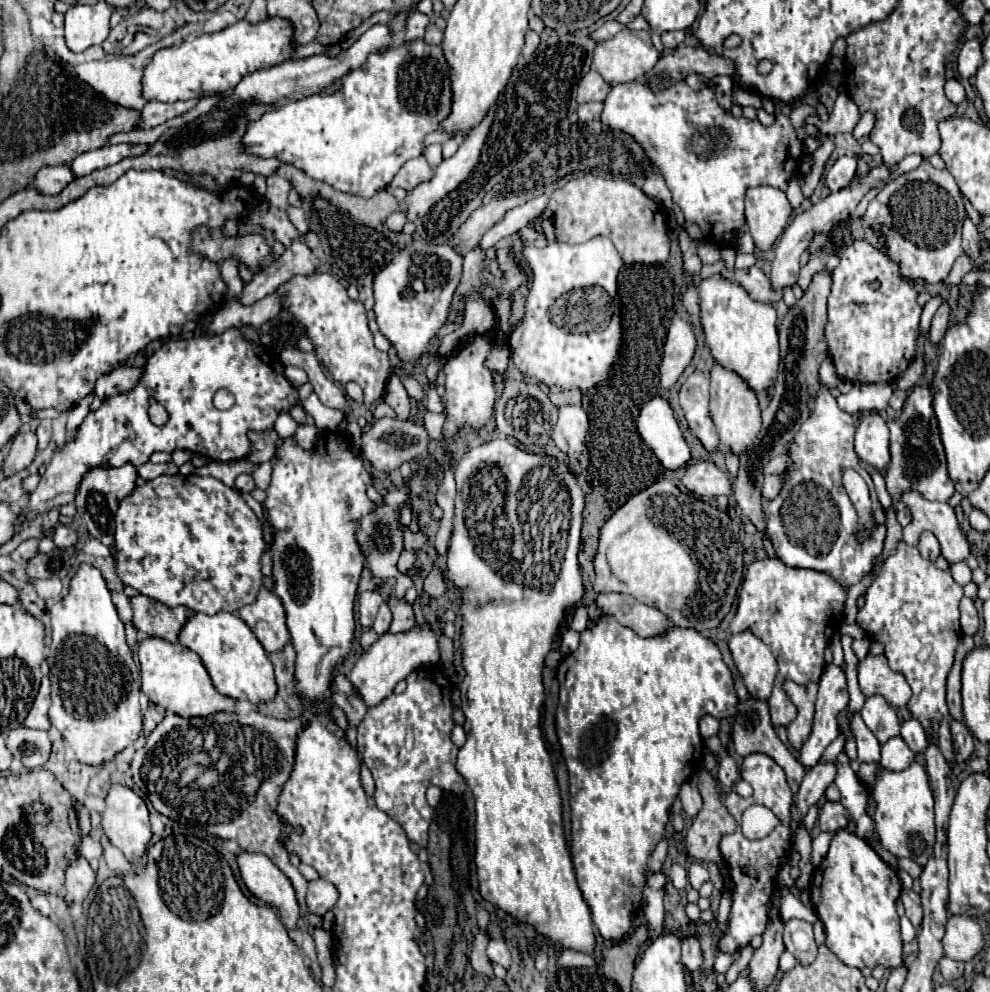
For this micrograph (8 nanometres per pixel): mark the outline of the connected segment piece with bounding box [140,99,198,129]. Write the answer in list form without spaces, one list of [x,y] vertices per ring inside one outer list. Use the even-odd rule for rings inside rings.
[[[186,99],[186,101],[174,101],[174,103],[160,103],[160,101],[148,101],[146,107],[142,109],[142,123],[140,129],[150,129],[156,127],[168,119],[180,117],[192,107],[196,107],[198,99]]]

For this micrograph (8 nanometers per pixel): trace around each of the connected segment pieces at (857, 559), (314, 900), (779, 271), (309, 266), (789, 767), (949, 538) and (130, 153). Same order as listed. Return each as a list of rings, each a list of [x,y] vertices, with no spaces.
[[[820,387],[810,419],[802,425],[790,445],[790,459],[792,465],[788,467],[784,489],[766,509],[766,533],[776,549],[776,555],[788,567],[828,573],[840,587],[850,589],[870,571],[872,559],[882,551],[886,537],[886,515],[872,487],[872,531],[868,533],[868,539],[858,541],[858,515],[852,501],[844,493],[842,471],[856,469],[868,487],[872,485],[872,479],[860,465],[854,451],[854,417],[838,409],[836,399],[828,389]]]
[[[316,879],[308,883],[308,893],[306,893],[306,905],[308,911],[314,915],[324,915],[326,911],[330,911],[338,901],[338,889],[324,881],[324,879]]]
[[[876,165],[872,167],[868,173],[864,173],[862,177],[856,177],[848,187],[840,189],[838,193],[830,193],[824,201],[820,201],[818,205],[810,205],[808,209],[804,209],[802,213],[798,213],[792,223],[786,227],[782,239],[778,241],[776,249],[774,249],[774,261],[772,261],[772,271],[770,271],[770,281],[772,281],[772,289],[786,289],[788,285],[794,285],[798,281],[798,275],[800,275],[800,255],[802,251],[808,247],[808,243],[812,241],[812,237],[820,231],[830,231],[838,221],[842,219],[848,219],[850,213],[856,209],[856,205],[860,203],[860,199],[864,197],[866,191],[870,191],[874,185],[882,183],[890,171],[894,167],[888,167],[888,165]]]
[[[294,241],[292,247],[286,249],[284,255],[278,257],[278,261],[264,267],[258,275],[254,275],[254,279],[248,285],[244,285],[240,301],[244,305],[250,305],[258,299],[266,297],[268,293],[274,293],[284,281],[292,279],[294,275],[314,273],[316,267],[318,267],[318,259],[306,247],[306,243]]]
[[[748,697],[746,701],[738,703],[738,713],[734,715],[734,727],[732,727],[732,739],[734,739],[734,747],[738,751],[738,755],[746,757],[752,753],[766,753],[768,757],[772,757],[786,773],[786,779],[792,787],[792,793],[798,791],[804,775],[806,775],[806,767],[786,749],[786,745],[778,739],[778,735],[774,733],[774,727],[770,723],[770,713],[768,713],[768,703],[766,701],[758,701]]]
[[[910,491],[906,495],[902,495],[902,501],[906,503],[906,507],[912,509],[912,523],[908,527],[904,527],[904,535],[902,539],[908,545],[917,546],[919,537],[923,531],[932,531],[940,543],[940,549],[942,549],[942,557],[950,563],[950,573],[952,573],[952,579],[958,583],[958,585],[968,585],[972,583],[972,569],[966,565],[966,559],[970,555],[970,545],[964,537],[964,533],[960,531],[960,525],[956,521],[956,515],[954,515],[954,509],[948,505],[948,503],[940,503],[940,501],[928,501],[924,499],[922,495]]]
[[[106,145],[106,147],[100,147],[100,149],[94,149],[94,151],[86,151],[82,155],[78,155],[74,161],[72,161],[72,173],[76,177],[82,177],[82,175],[88,175],[96,169],[102,169],[102,167],[108,167],[108,165],[114,165],[118,163],[120,159],[124,157],[134,157],[134,155],[142,155],[144,151],[148,151],[146,145]]]

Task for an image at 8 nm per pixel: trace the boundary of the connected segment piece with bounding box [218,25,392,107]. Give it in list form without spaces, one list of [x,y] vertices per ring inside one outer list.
[[[372,25],[350,49],[342,51],[342,55],[338,57],[328,57],[328,55],[314,55],[310,59],[304,59],[304,61],[284,61],[280,65],[274,65],[270,69],[264,69],[264,71],[256,71],[256,73],[250,73],[246,75],[234,89],[234,95],[228,97],[228,99],[222,99],[218,103],[218,107],[230,107],[232,103],[238,103],[238,101],[260,101],[260,103],[268,103],[268,105],[274,105],[276,101],[280,99],[302,99],[302,97],[308,97],[308,95],[314,95],[318,93],[320,89],[324,89],[326,85],[334,83],[336,79],[344,77],[350,69],[356,69],[360,67],[368,53],[372,51],[380,51],[384,47],[388,47],[392,43],[392,35],[390,35],[390,29],[386,25]]]

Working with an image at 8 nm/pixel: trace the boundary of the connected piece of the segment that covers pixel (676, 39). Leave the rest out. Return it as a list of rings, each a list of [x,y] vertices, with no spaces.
[[[670,31],[662,33],[662,43],[666,49],[676,49],[684,41],[684,31]]]

